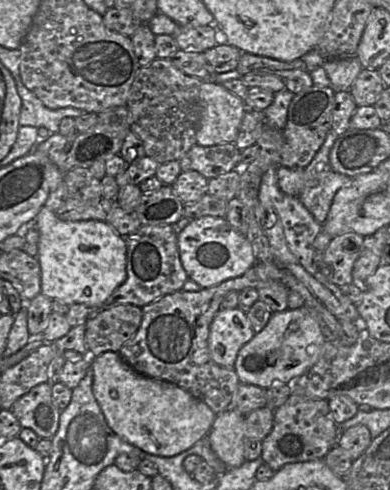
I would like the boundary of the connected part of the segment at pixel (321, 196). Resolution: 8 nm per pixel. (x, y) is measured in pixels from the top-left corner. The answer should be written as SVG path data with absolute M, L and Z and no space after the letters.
M330 129L314 158L304 168L305 186L298 198L320 224L326 220L337 191L352 180L350 176L335 172L329 162L331 149L338 137Z

